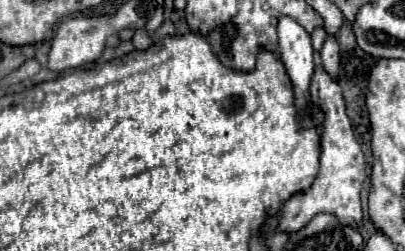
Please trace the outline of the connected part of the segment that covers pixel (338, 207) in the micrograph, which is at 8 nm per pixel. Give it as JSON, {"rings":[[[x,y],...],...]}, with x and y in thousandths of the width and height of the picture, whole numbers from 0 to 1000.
{"rings":[[[775,211],[775,251],[780,251],[780,291],[765,339],[765,410],[800,450],[795,514],[790,514],[790,681],[775,729],[765,737],[765,753],[721,777],[701,809],[686,920],[711,920],[711,928],[746,912],[785,849],[820,849],[835,865],[844,896],[864,896],[864,904],[889,904],[899,857],[889,809],[889,761],[904,705],[899,618],[884,562],[874,554],[869,498],[849,434],[849,386],[840,339],[825,331],[815,299],[795,275],[795,243],[785,211]]]}

